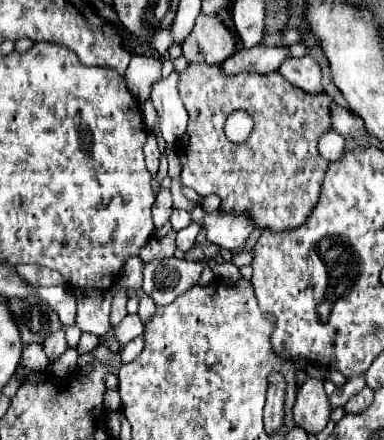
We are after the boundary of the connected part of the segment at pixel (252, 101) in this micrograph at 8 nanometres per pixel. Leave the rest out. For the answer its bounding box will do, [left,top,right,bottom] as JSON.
[176,64,334,232]

